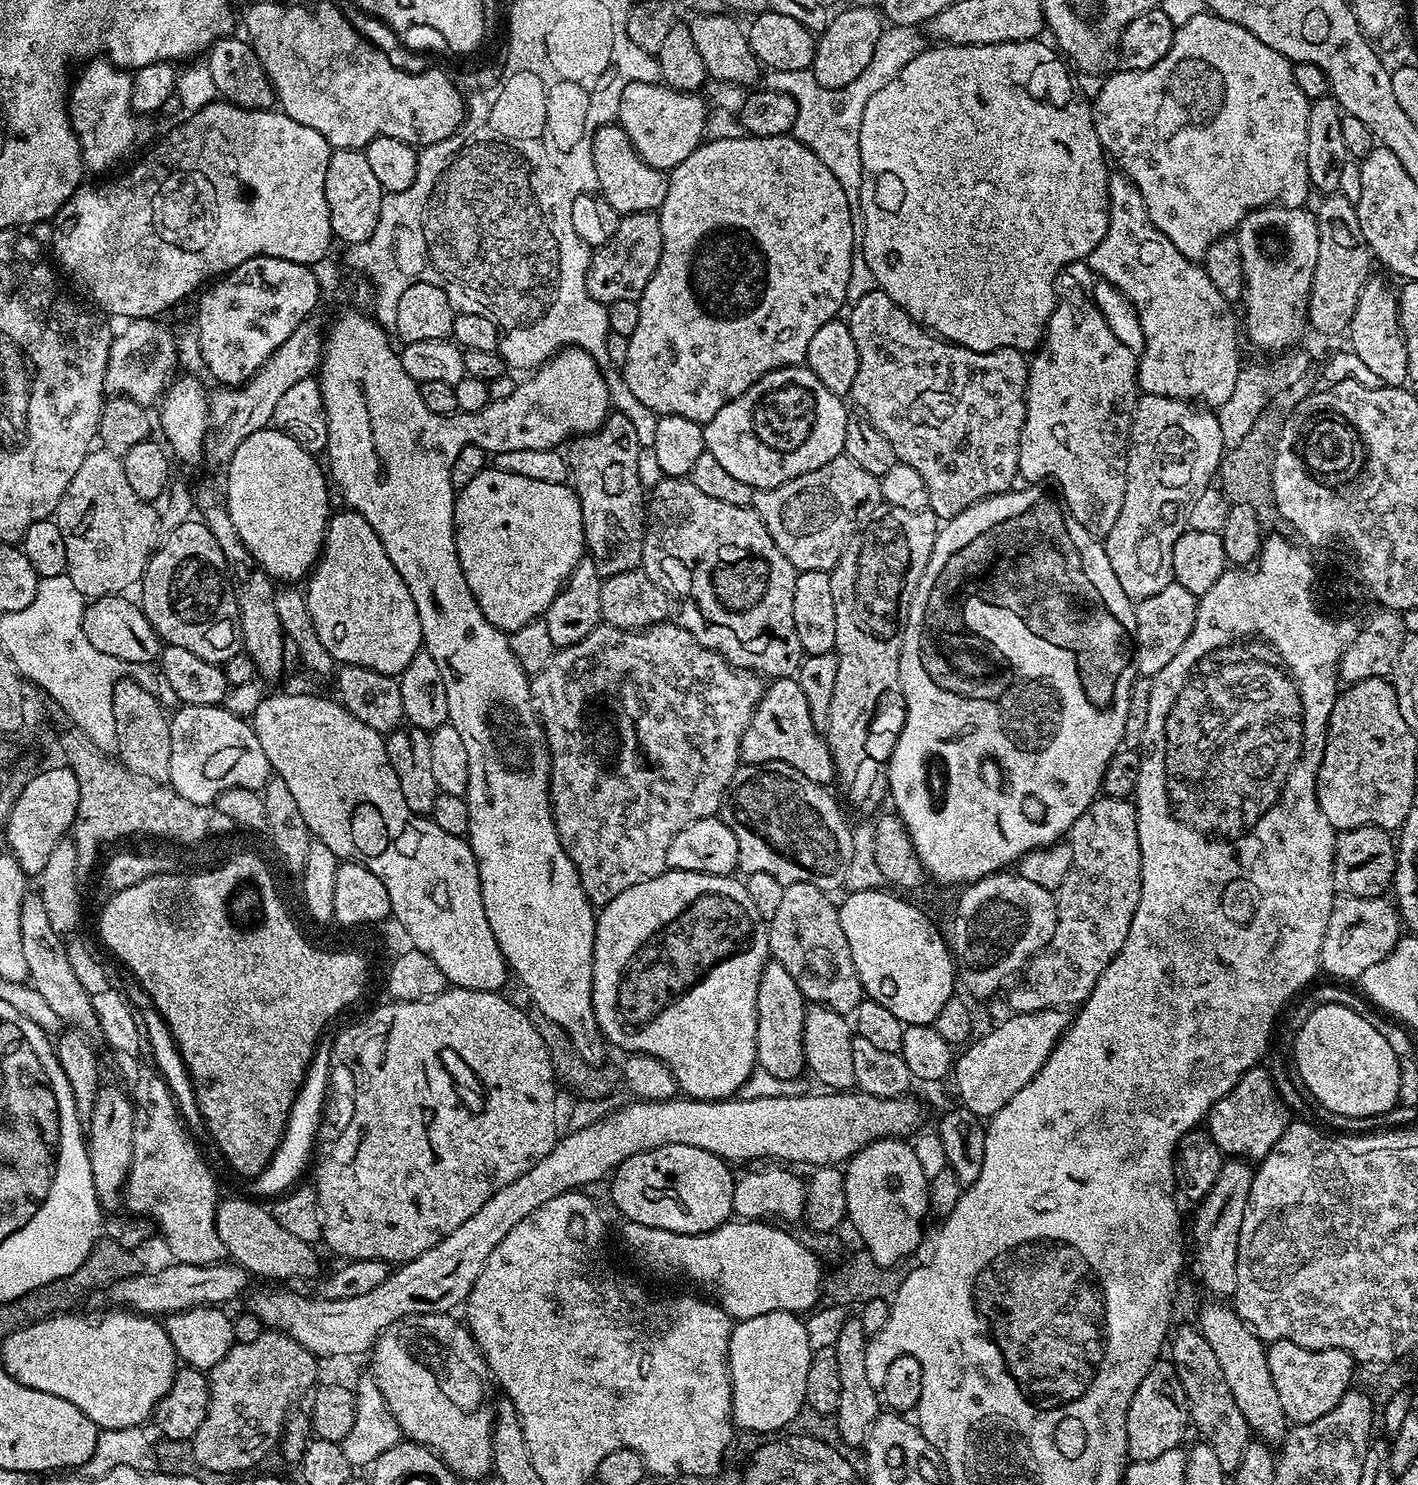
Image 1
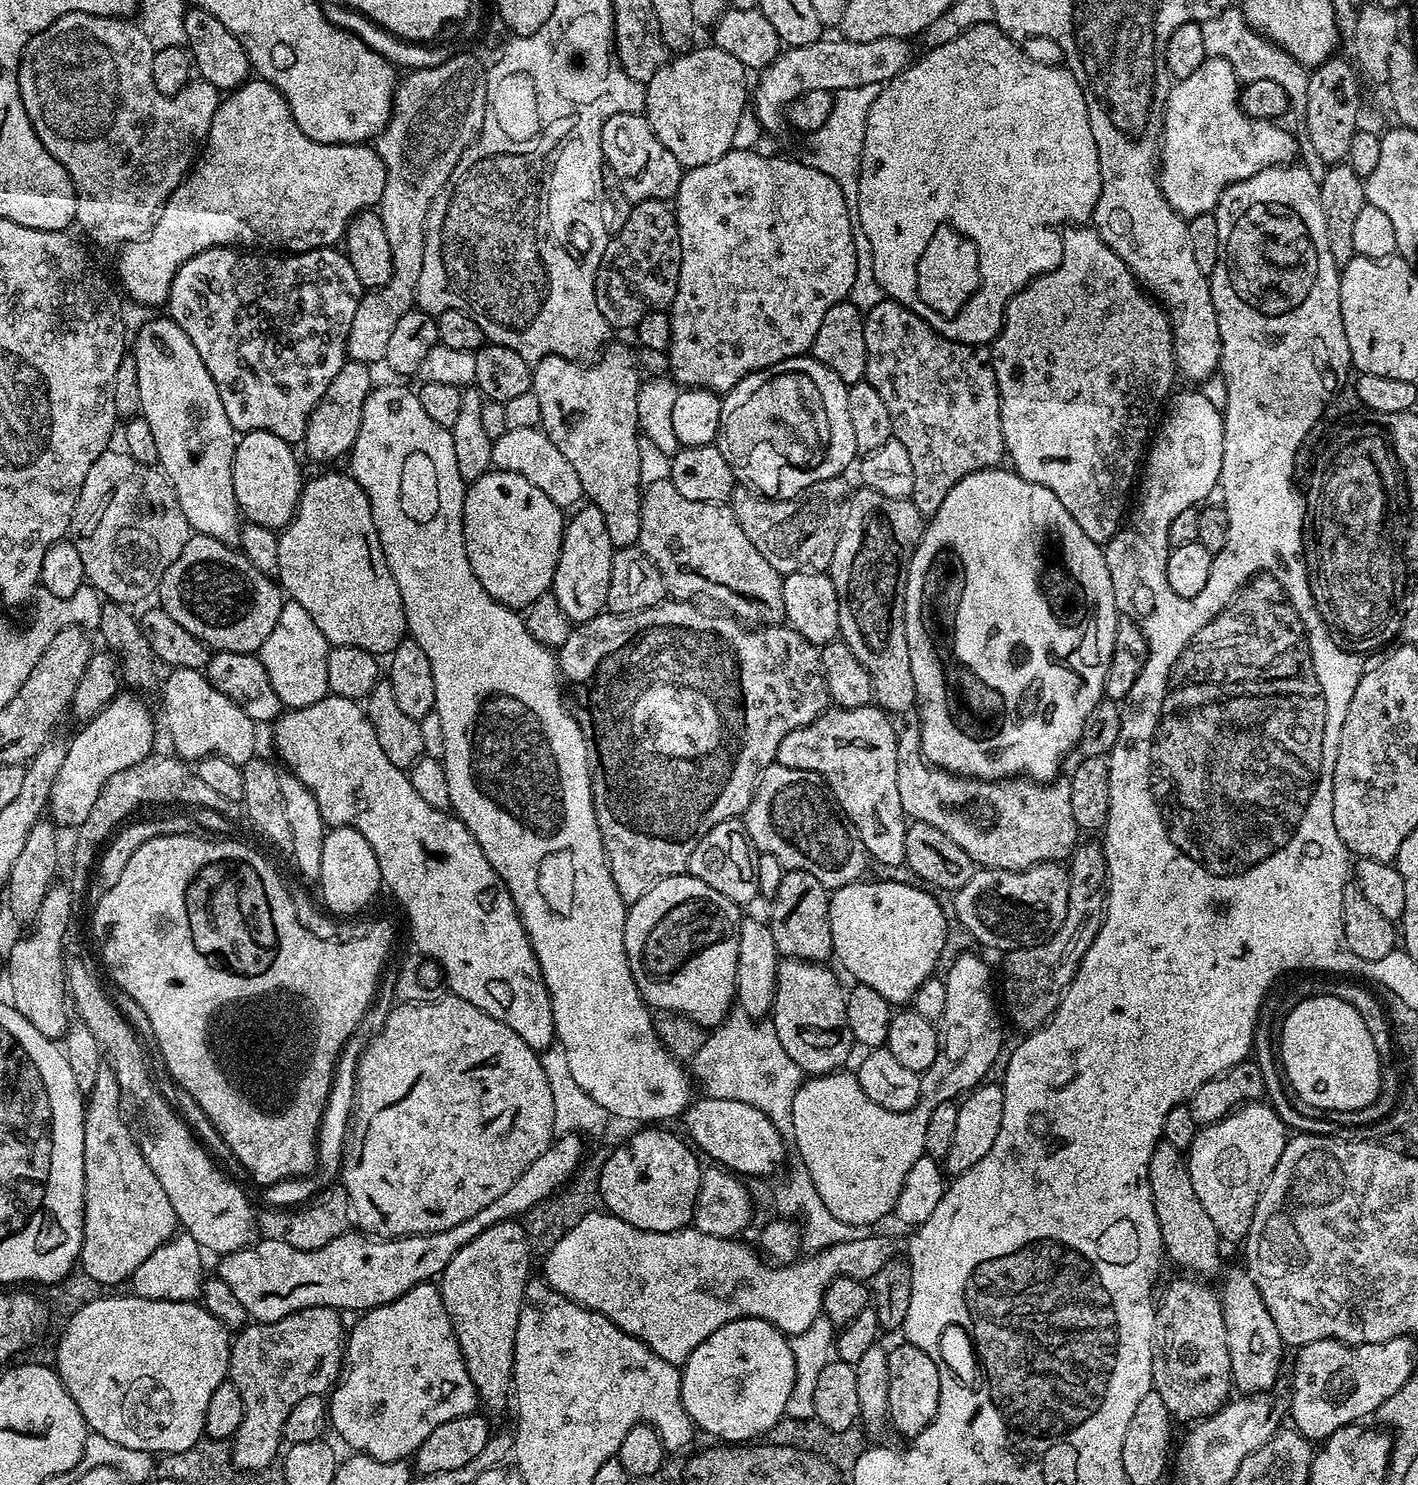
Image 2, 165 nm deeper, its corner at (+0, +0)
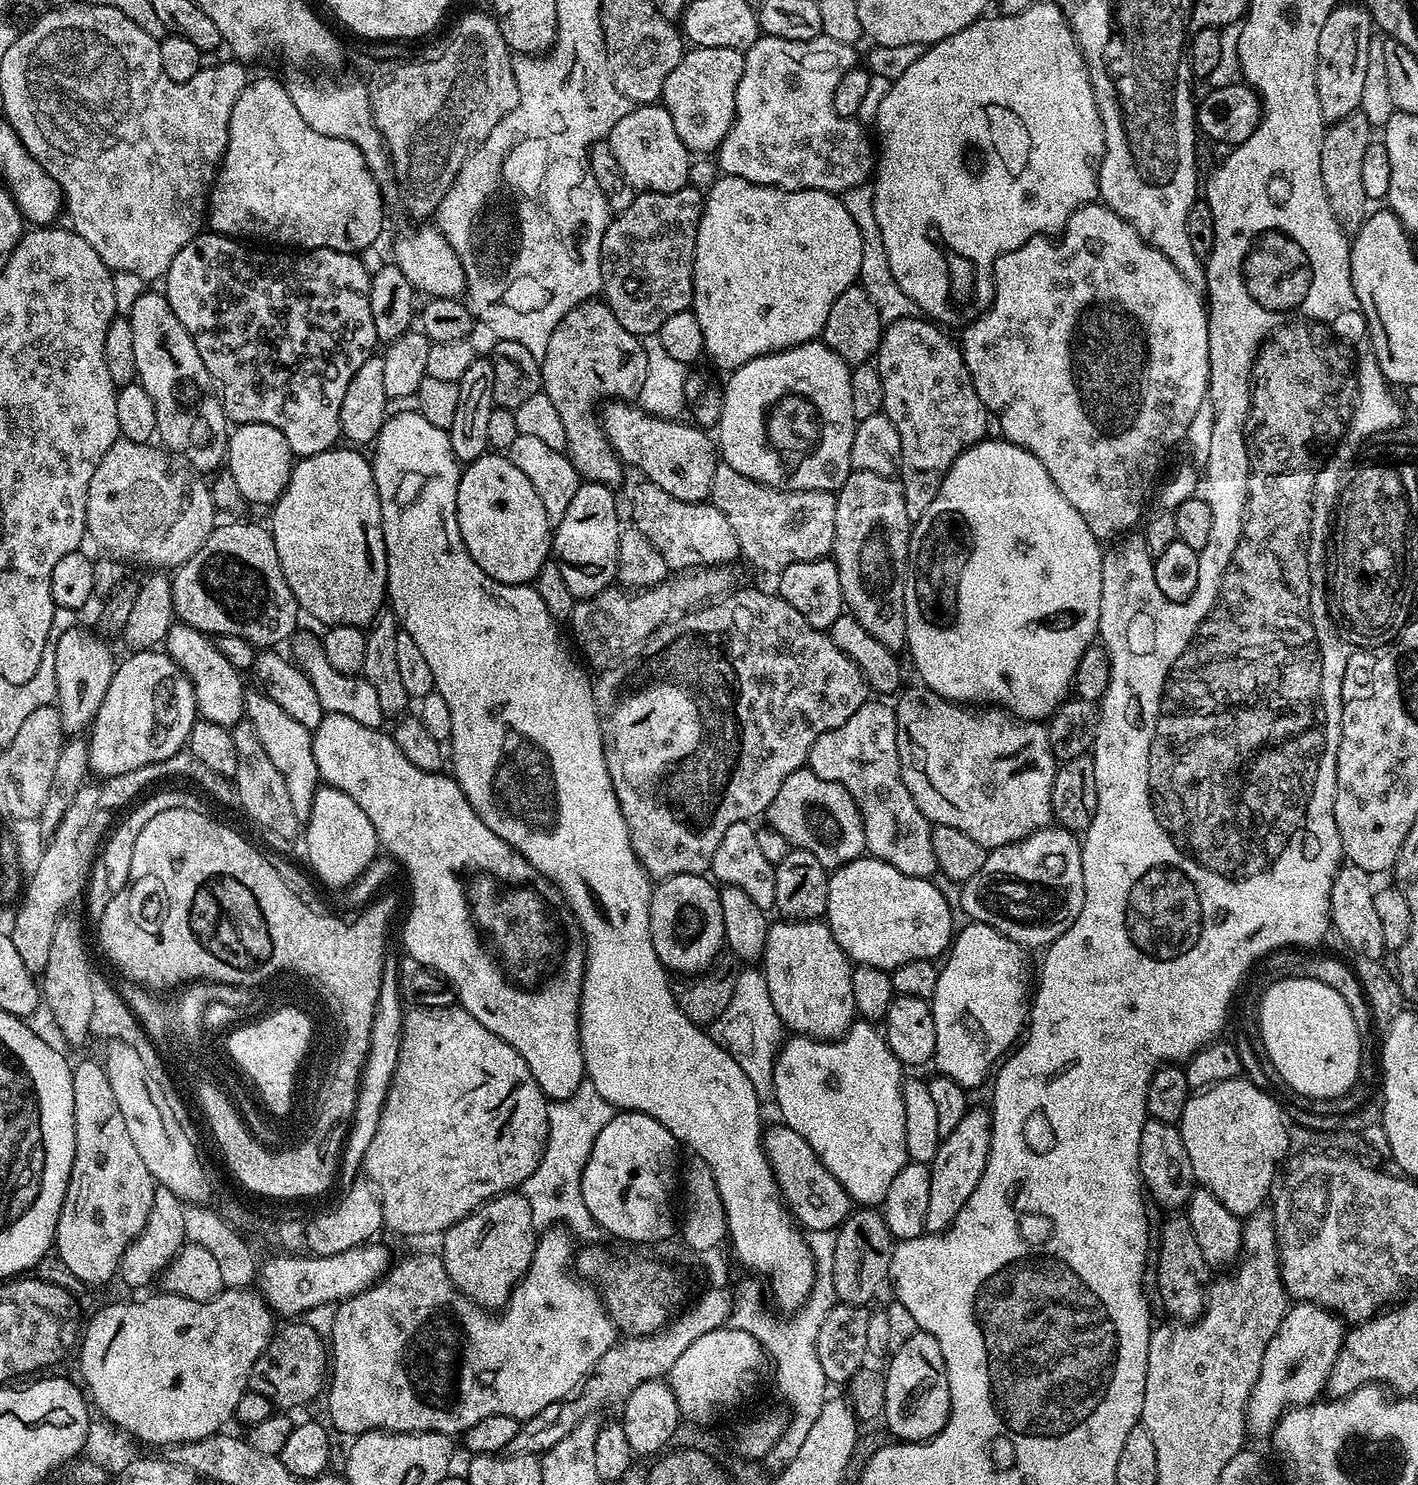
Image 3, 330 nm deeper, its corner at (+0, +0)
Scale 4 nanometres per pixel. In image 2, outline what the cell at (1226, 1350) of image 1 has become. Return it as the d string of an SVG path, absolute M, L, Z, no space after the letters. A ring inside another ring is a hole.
M1161 1142L1150 1156L1148 1177L1150 1194L1154 1198L1154 1214L1158 1214L1158 1230L1162 1230L1164 1256L1172 1259L1178 1267L1185 1268L1188 1271L1185 1273L1188 1274L1204 1277L1212 1276L1216 1271L1219 1273L1222 1241L1218 1230L1214 1230L1214 1222L1210 1222L1202 1202L1198 1202L1198 1194L1194 1194L1194 1182L1190 1182L1185 1153Z

